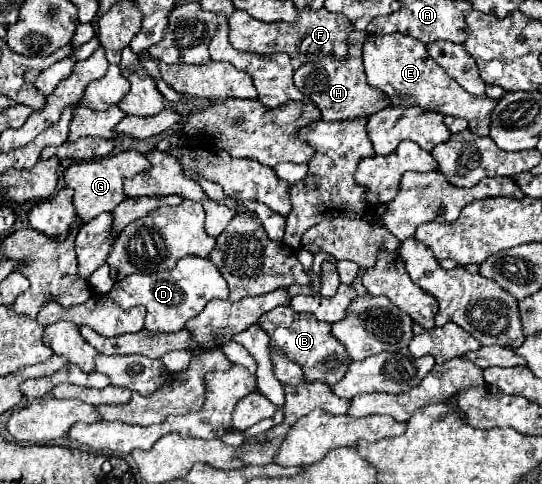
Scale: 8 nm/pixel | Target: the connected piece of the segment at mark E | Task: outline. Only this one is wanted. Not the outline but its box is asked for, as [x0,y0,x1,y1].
[363,34,497,138]

